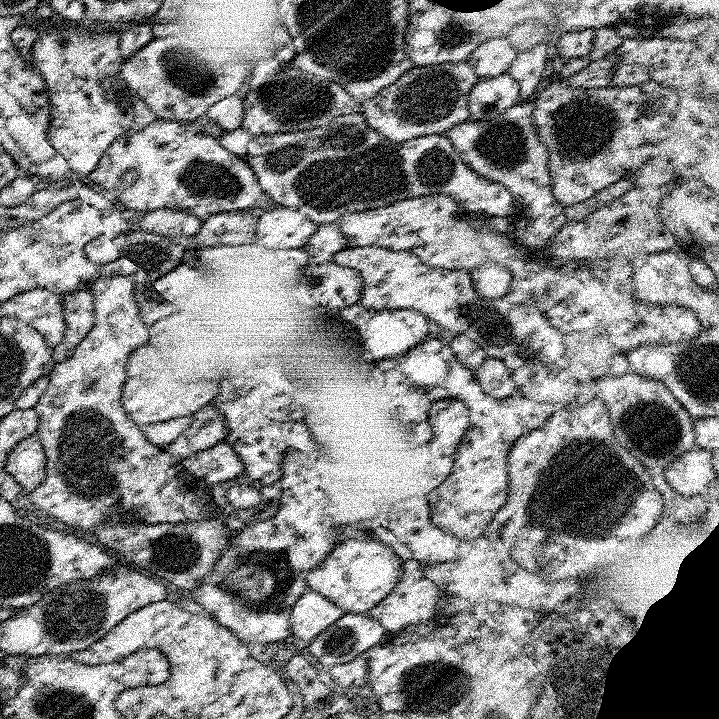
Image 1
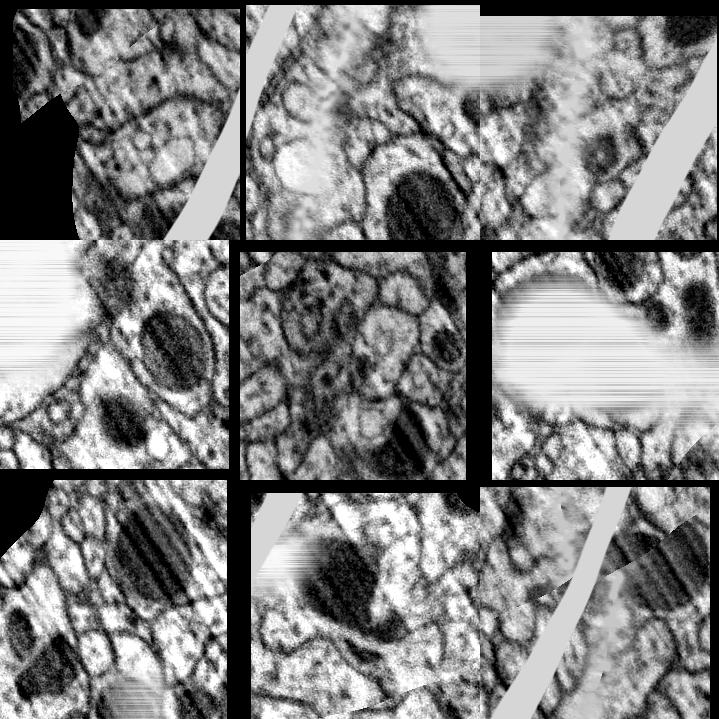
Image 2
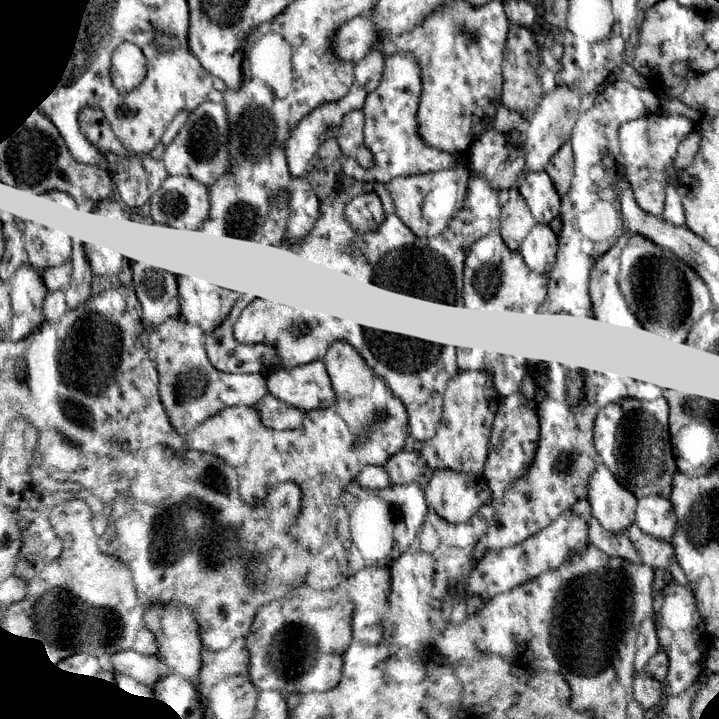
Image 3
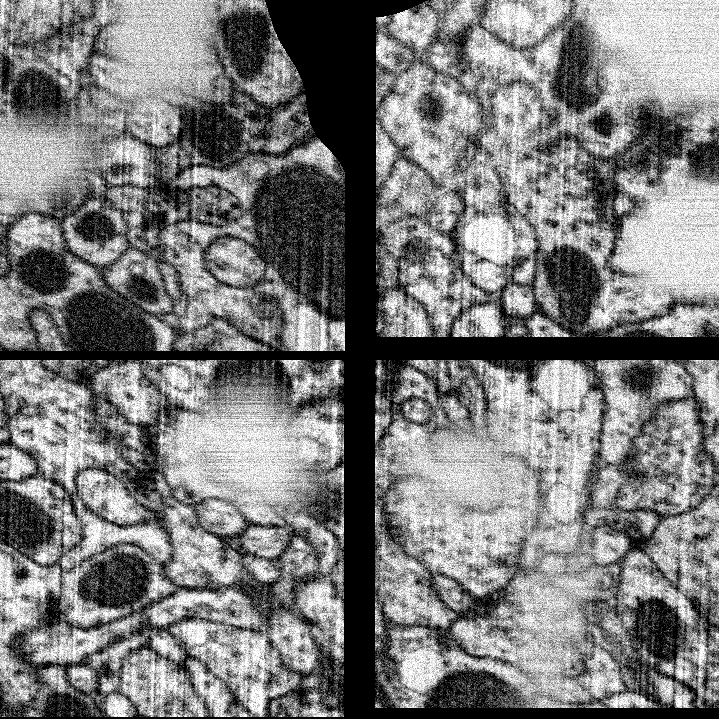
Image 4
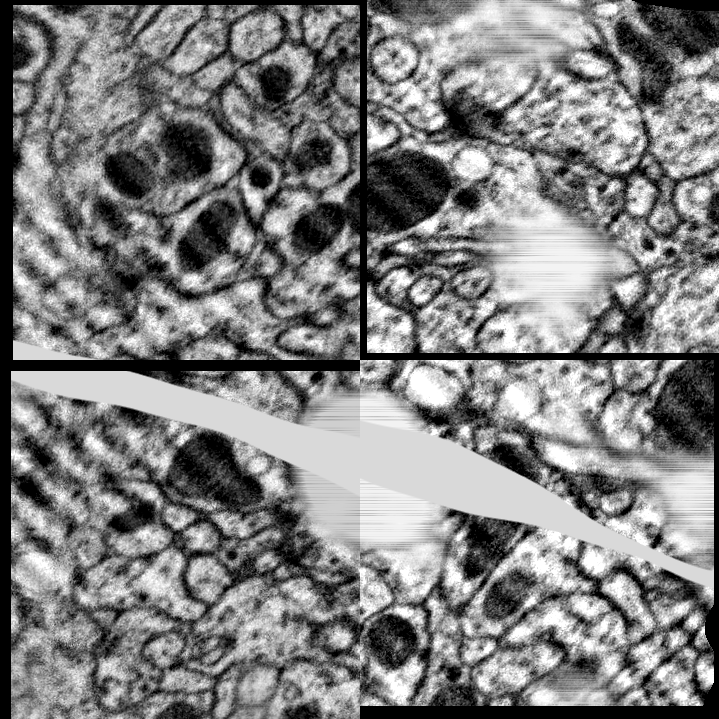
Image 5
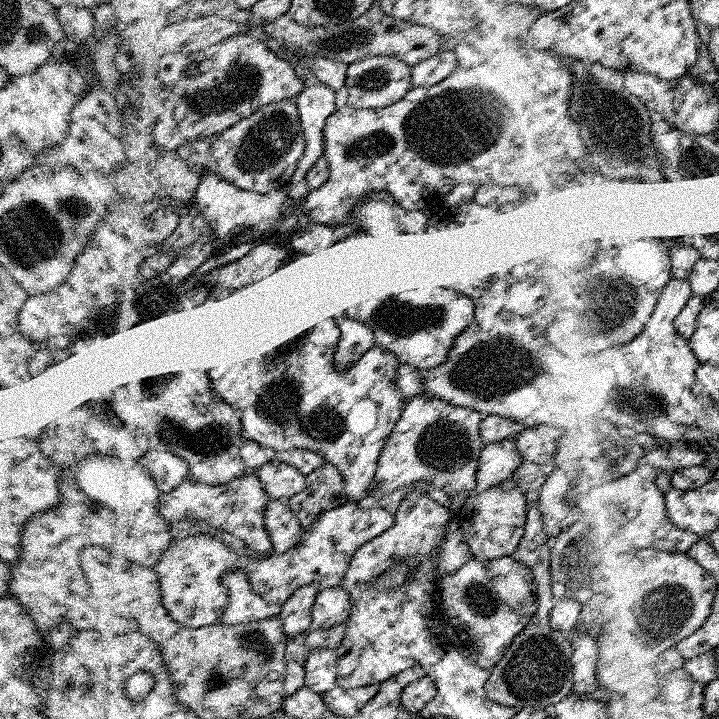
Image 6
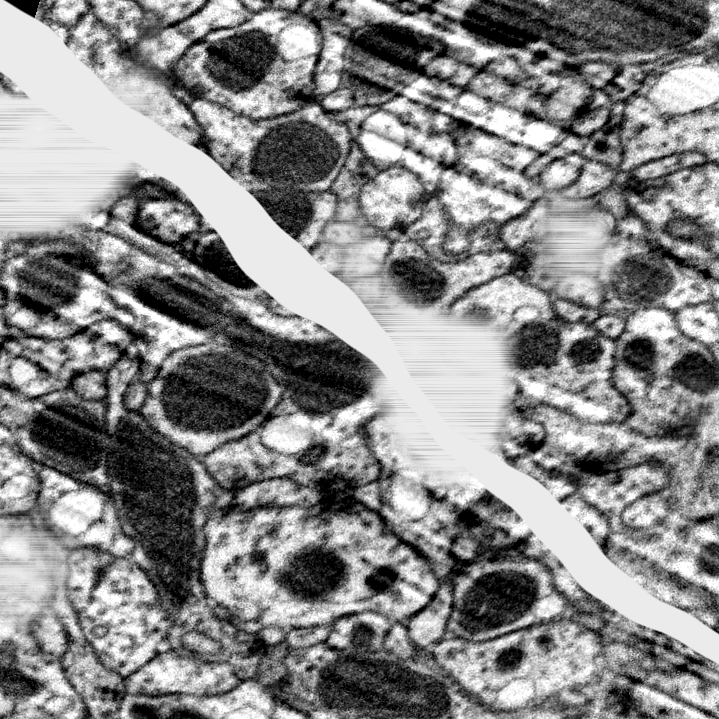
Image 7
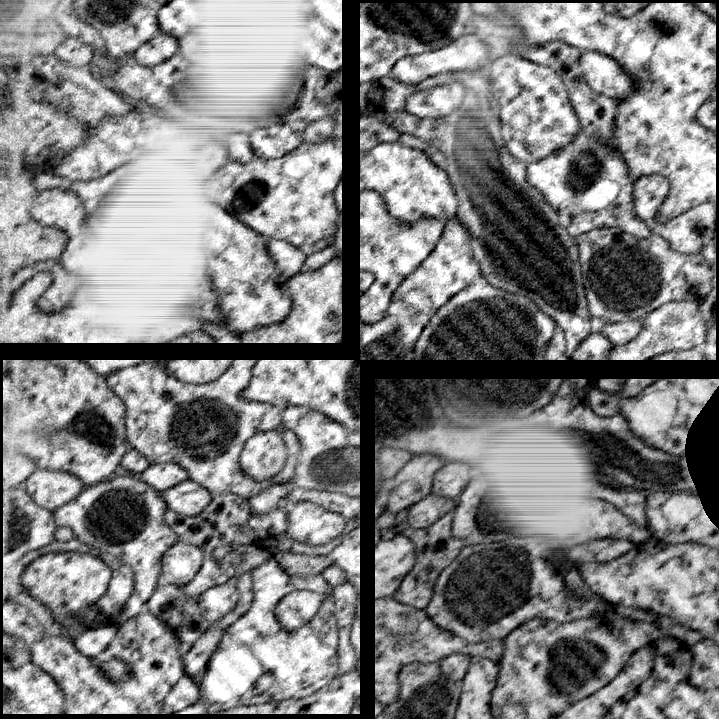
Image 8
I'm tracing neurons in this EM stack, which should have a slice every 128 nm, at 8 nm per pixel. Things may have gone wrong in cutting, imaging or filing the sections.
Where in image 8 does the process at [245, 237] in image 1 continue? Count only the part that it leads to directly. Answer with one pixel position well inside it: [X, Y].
[452, 480]

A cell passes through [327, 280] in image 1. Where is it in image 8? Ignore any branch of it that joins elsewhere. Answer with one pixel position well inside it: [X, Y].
[333, 459]

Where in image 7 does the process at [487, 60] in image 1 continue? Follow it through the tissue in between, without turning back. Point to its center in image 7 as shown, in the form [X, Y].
[592, 114]

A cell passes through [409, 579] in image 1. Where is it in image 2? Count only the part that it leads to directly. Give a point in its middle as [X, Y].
[398, 292]

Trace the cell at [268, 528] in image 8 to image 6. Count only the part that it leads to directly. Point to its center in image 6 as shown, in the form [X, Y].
[393, 503]

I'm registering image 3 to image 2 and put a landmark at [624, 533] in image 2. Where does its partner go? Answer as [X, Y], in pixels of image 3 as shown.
[408, 377]

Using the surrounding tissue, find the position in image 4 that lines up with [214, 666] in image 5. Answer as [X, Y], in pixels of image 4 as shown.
[13, 414]

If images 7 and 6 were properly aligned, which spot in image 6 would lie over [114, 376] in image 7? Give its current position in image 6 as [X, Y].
[705, 296]

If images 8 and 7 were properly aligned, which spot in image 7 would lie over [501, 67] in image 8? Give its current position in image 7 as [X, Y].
[128, 659]

